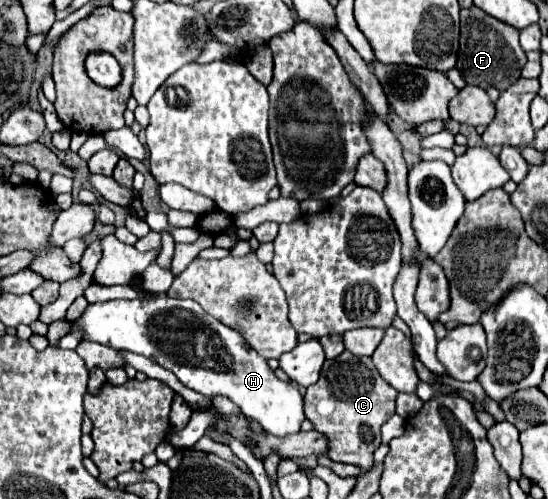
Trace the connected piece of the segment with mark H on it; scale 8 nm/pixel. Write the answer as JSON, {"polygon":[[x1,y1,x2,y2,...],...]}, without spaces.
{"polygon":[[164,294,148,300,110,300,90,304,86,312,72,322,72,326,76,324,84,330,84,340,142,354,172,370,184,386,208,398,230,398,244,412,244,416,254,418,274,436,300,432,300,424,306,416,298,388,290,382,278,380,266,358,252,350,240,332,208,316,198,302,176,300]]}

